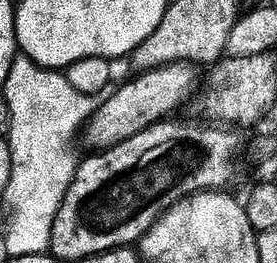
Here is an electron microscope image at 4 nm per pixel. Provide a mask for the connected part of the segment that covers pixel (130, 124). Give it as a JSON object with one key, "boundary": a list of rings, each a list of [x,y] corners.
{"boundary":[[[193,63],[169,64],[153,69],[151,72],[136,75],[128,84],[121,85],[119,89],[116,87],[104,99],[99,112],[92,117],[86,127],[85,138],[87,134],[87,140],[93,146],[92,149],[112,148],[133,138],[133,134],[141,134],[141,130],[145,130],[151,124],[174,117],[178,113],[175,111],[179,107],[182,109],[200,87],[201,76],[198,76],[195,71],[197,68]]]}

